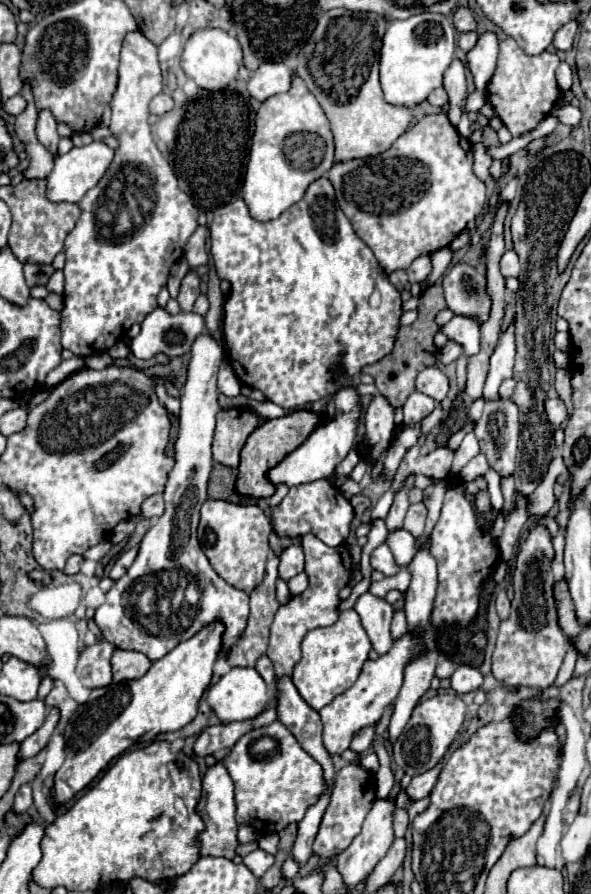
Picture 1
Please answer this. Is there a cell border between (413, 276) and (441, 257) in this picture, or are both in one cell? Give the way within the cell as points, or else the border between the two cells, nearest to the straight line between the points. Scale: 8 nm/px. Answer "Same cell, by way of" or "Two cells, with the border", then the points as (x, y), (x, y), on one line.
Two cells, with the border (425, 283), (425, 281), (429, 278), (431, 271), (433, 271), (431, 255)

